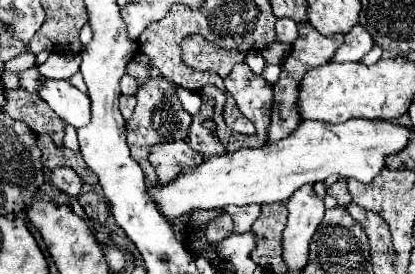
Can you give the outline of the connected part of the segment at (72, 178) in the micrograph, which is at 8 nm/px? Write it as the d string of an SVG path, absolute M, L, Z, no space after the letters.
M57 168L55 172L51 172L51 182L53 182L63 194L73 196L73 198L79 196L81 186L83 186L81 178L75 176L75 170L71 170L71 168Z

